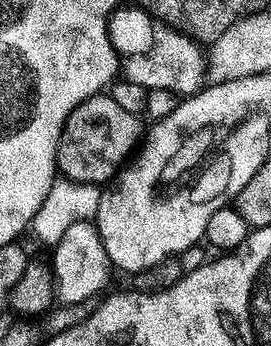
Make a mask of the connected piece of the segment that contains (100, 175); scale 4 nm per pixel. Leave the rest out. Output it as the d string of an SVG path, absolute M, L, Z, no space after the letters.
M99 94L80 102L80 106L68 114L58 139L57 171L77 184L105 185L118 175L139 147L144 136L142 122L139 116L128 114L128 110L112 102L108 94Z

